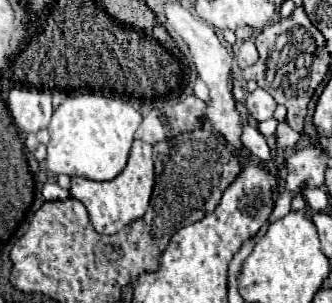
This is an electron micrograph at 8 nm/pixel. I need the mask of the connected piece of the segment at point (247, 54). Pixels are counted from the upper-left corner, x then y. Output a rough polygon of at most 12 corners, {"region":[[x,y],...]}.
{"region":[[243,41],[237,53],[241,69],[255,65],[259,59],[255,43]]}

